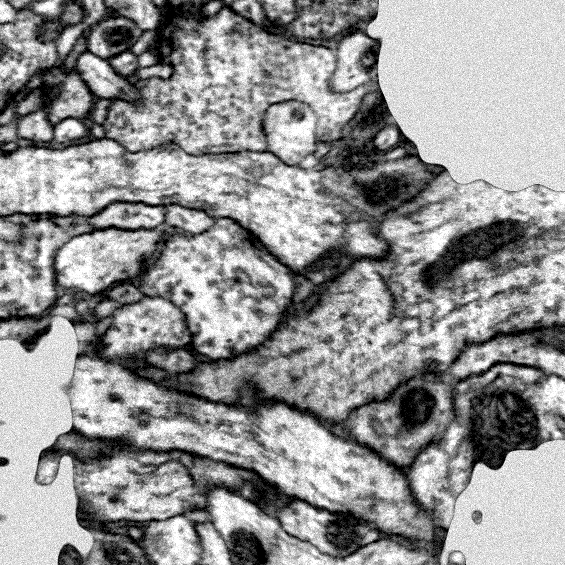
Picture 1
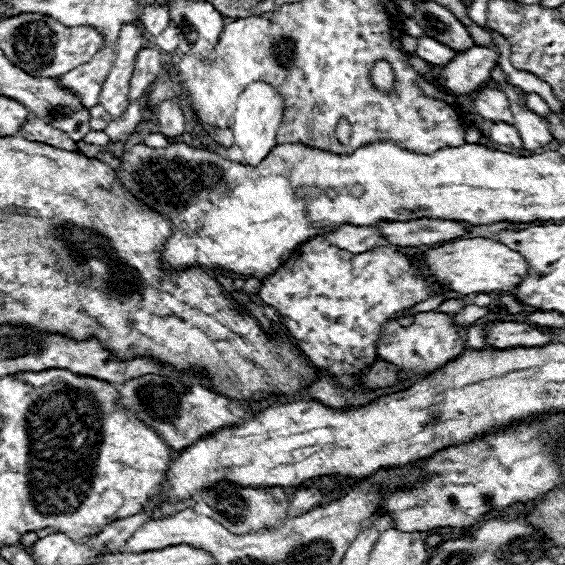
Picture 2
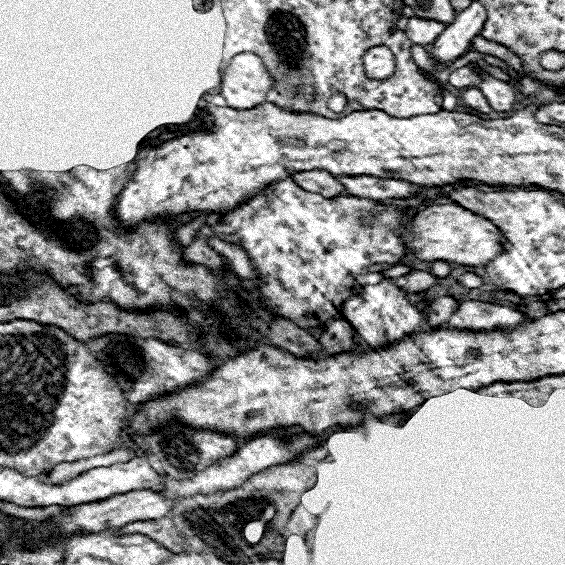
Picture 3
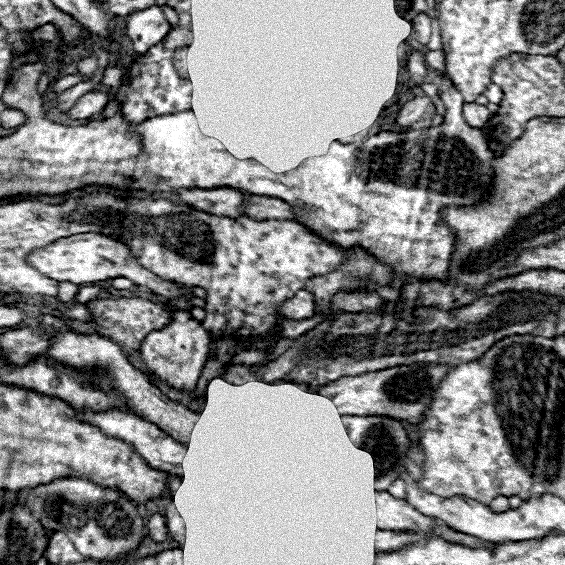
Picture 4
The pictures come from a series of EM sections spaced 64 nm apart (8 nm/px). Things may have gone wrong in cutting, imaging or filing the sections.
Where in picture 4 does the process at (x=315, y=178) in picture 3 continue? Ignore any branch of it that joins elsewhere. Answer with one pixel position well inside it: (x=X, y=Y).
(x=259, y=208)

